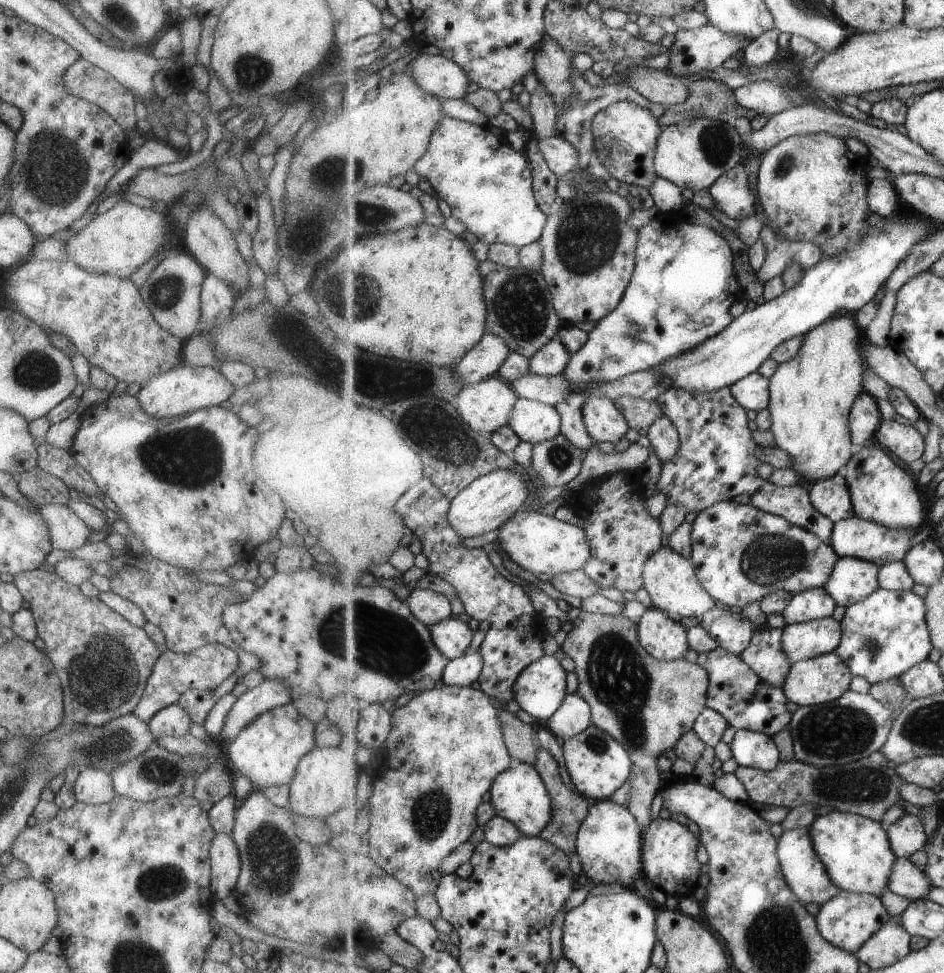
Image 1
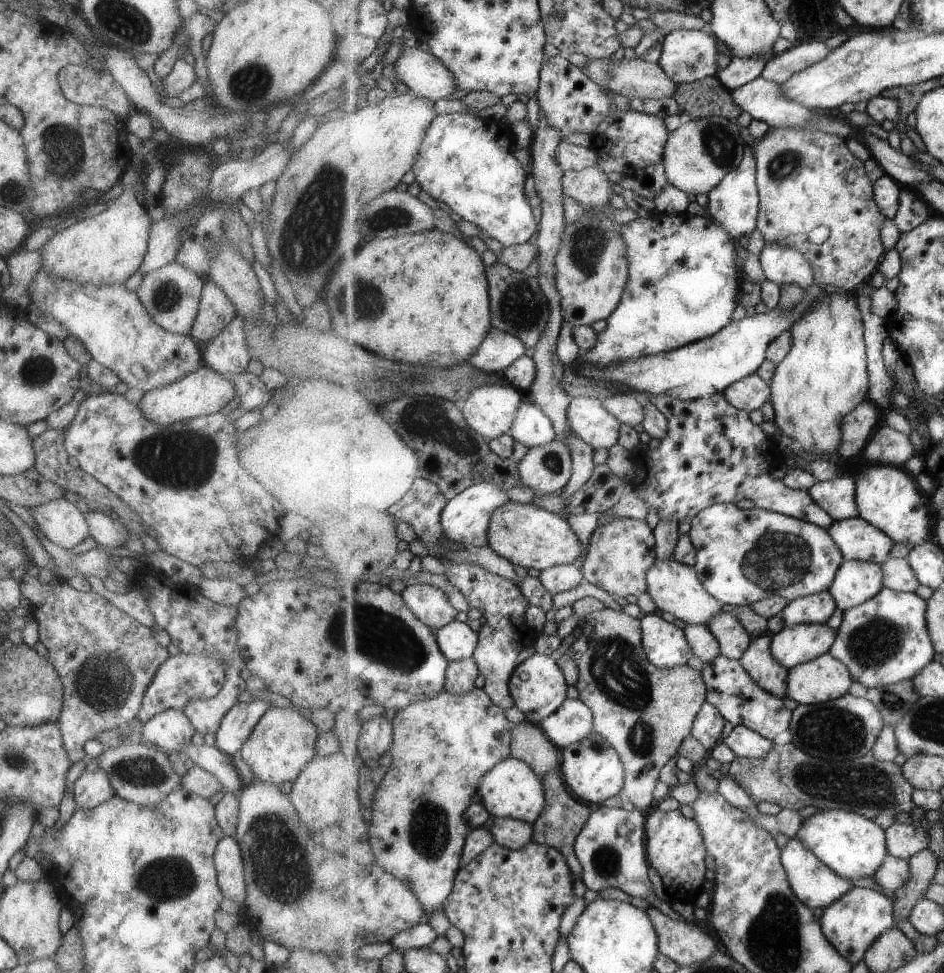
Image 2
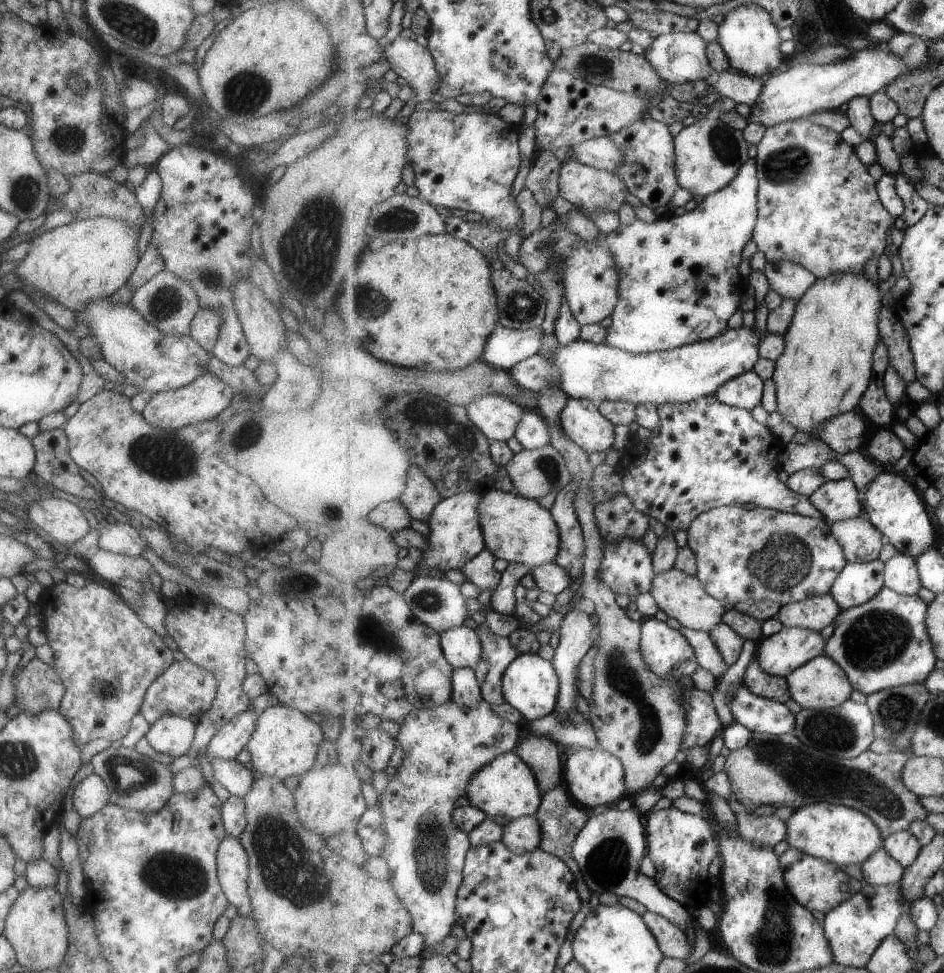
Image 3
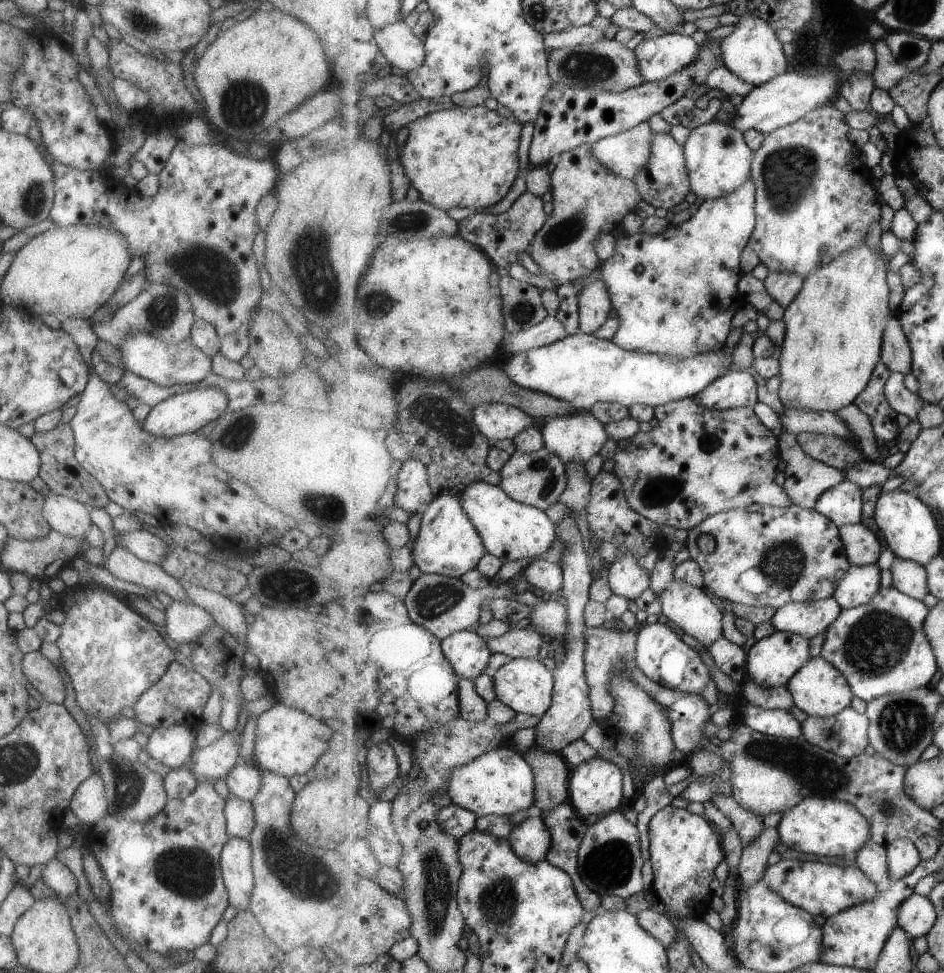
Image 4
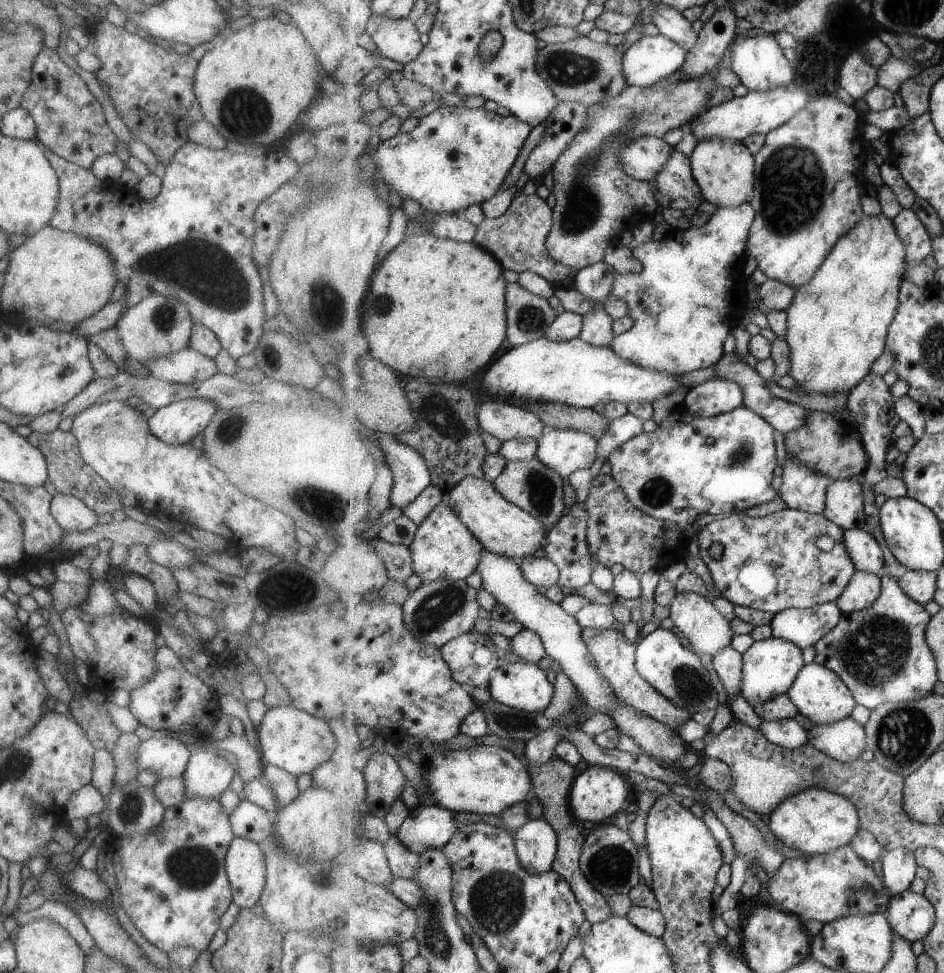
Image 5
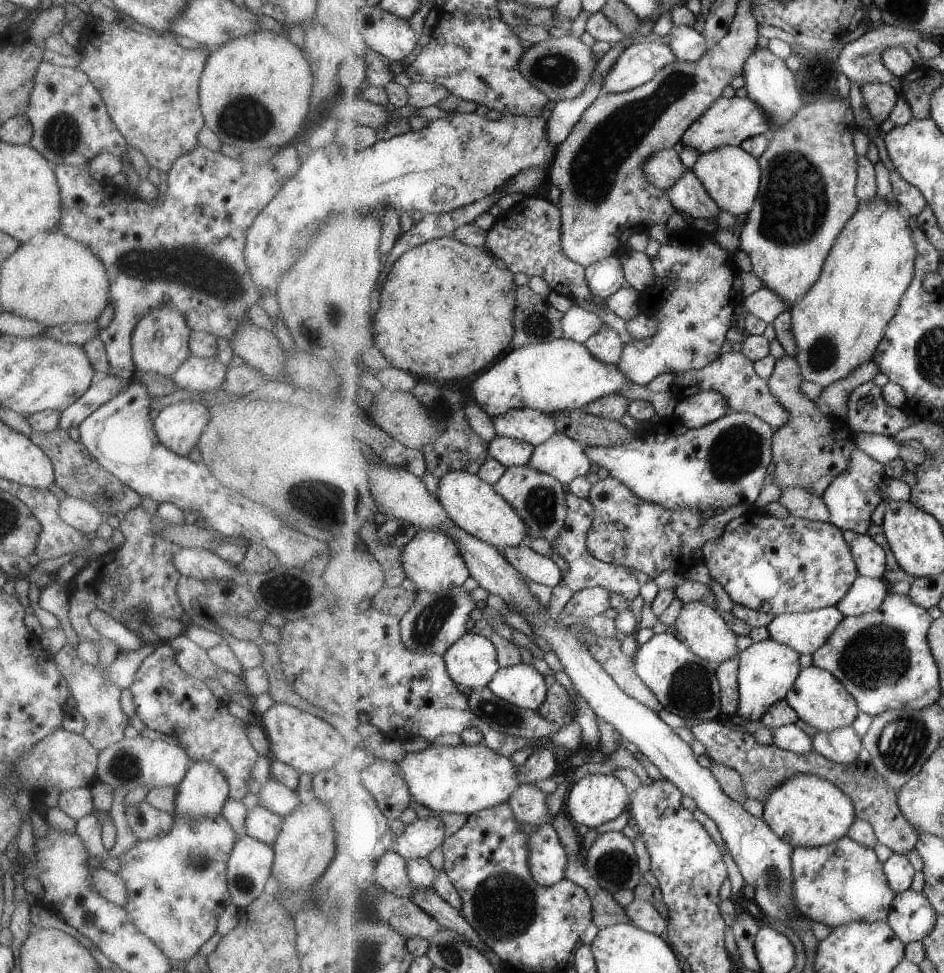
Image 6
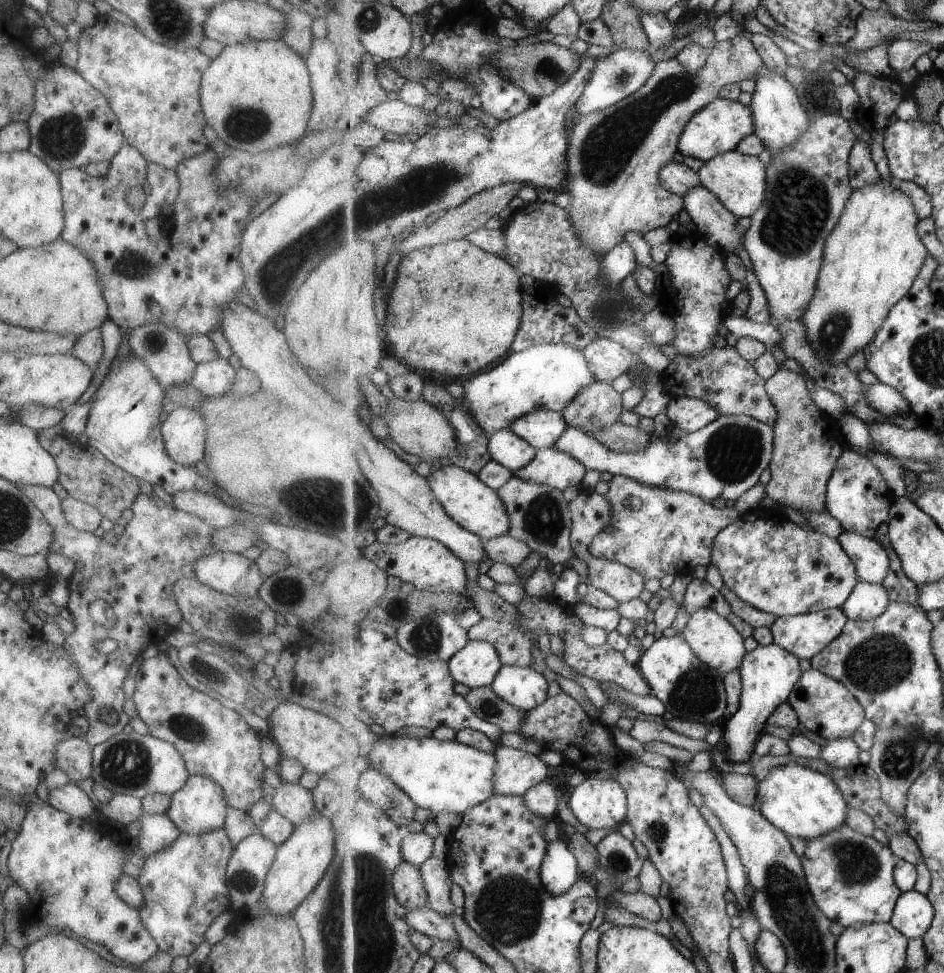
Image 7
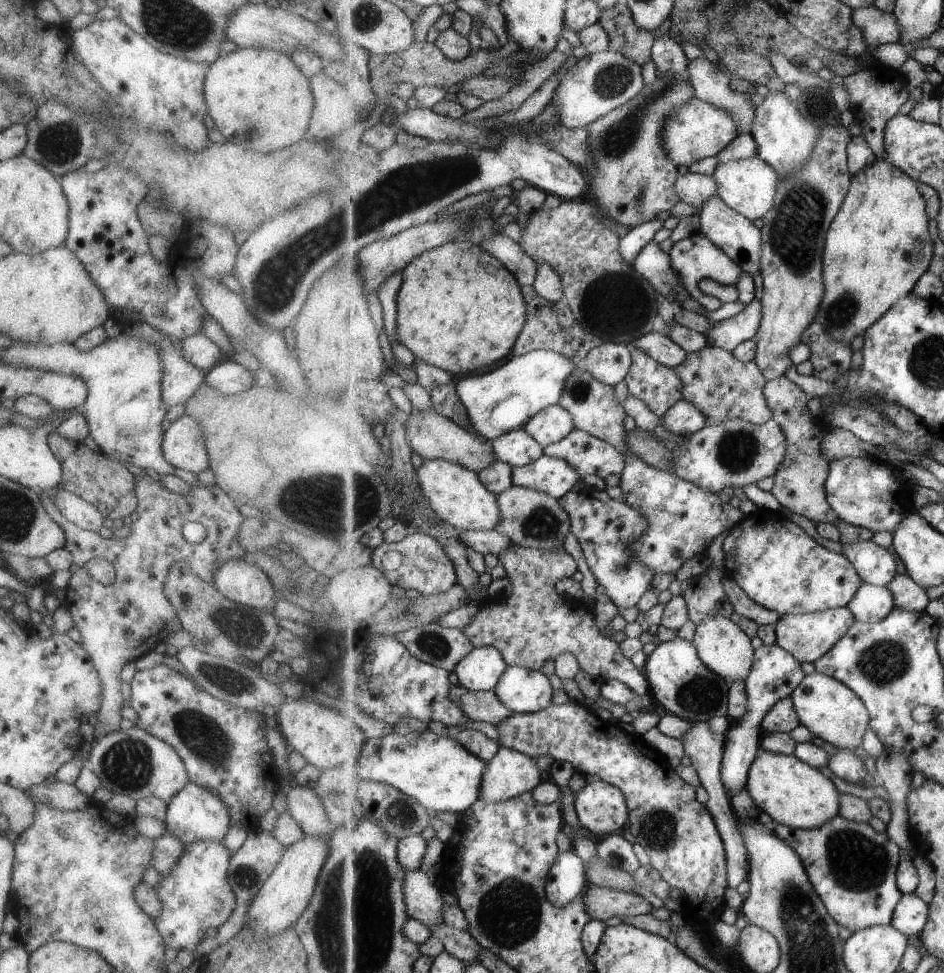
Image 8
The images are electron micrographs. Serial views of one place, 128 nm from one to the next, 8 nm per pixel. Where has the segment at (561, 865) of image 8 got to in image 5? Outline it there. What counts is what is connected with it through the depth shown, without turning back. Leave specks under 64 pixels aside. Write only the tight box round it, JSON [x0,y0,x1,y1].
[516,818,558,874]

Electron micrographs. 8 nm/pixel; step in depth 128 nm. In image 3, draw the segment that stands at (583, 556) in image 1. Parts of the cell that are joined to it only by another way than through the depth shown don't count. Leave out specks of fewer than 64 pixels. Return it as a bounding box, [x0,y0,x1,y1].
[480,488,561,569]

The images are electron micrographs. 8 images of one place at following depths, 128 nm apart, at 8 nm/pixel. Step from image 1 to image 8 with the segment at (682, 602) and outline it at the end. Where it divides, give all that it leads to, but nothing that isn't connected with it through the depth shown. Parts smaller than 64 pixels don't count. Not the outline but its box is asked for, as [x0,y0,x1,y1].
[693,616,756,683]

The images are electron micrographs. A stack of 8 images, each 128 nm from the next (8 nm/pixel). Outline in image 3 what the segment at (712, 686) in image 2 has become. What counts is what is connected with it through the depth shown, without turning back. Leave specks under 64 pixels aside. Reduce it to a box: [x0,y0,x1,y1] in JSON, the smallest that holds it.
[731,683,796,735]

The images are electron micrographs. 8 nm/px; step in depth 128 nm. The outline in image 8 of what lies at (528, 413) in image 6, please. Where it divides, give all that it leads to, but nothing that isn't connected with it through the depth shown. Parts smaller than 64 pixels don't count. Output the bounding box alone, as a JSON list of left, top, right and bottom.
[523,405,576,448]

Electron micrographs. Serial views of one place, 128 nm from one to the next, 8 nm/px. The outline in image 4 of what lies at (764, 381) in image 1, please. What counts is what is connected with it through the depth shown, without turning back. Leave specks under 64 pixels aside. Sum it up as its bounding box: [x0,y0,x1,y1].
[693,372,759,410]

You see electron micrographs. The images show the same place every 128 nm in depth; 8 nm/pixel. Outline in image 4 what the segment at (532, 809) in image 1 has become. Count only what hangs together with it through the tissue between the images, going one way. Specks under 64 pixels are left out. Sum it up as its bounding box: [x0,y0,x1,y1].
[446,744,536,816]

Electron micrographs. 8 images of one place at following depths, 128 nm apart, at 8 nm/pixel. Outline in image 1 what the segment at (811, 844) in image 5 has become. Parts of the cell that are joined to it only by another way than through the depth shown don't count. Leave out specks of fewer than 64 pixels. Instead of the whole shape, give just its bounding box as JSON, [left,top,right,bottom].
[810,810,898,898]

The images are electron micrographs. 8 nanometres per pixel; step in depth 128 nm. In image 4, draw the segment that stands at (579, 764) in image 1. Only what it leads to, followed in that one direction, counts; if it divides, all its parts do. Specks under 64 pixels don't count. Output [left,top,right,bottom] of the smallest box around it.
[569,757,623,816]

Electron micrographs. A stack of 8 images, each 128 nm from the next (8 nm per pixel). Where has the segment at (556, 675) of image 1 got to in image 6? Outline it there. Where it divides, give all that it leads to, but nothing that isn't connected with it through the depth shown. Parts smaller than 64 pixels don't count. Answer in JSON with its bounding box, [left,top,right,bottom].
[488,664,547,711]

